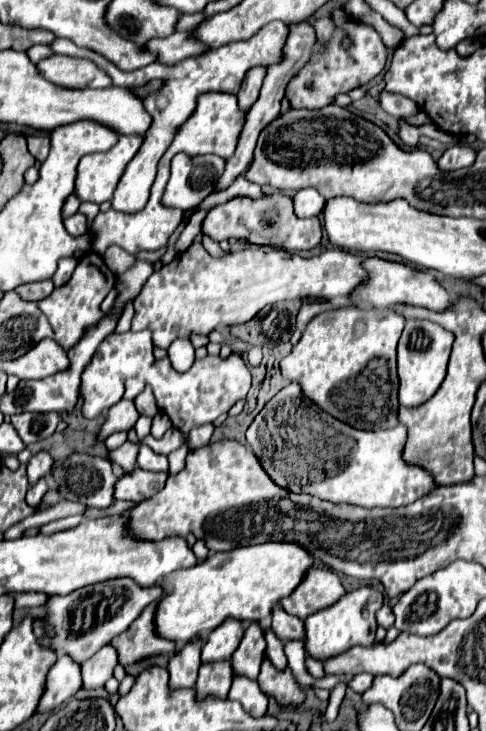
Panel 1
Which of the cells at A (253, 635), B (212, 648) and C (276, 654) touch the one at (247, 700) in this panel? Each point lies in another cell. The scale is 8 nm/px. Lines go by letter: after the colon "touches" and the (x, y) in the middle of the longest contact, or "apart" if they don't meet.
A: touches (246, 676)
B: apart
C: apart

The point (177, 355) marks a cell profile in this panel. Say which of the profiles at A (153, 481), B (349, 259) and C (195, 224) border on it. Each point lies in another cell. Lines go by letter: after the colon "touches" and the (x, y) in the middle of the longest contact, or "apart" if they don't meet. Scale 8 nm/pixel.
A: apart
B: touches (178, 338)
C: apart

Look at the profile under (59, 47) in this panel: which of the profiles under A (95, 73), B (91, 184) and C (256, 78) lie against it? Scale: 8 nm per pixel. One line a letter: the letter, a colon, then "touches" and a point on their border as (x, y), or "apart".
A: touches (91, 61)
B: touches (125, 168)
C: touches (245, 76)

